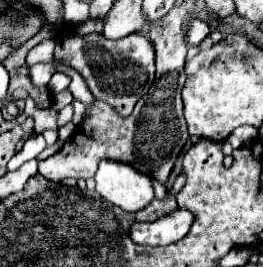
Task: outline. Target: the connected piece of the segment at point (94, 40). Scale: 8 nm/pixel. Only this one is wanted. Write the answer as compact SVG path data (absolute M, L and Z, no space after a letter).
M138 32L120 40L108 40L102 34L68 34L64 40L56 40L54 54L62 56L56 58L58 62L82 74L96 100L110 104L120 116L128 116L132 112L134 104L146 94L154 80L154 46Z

